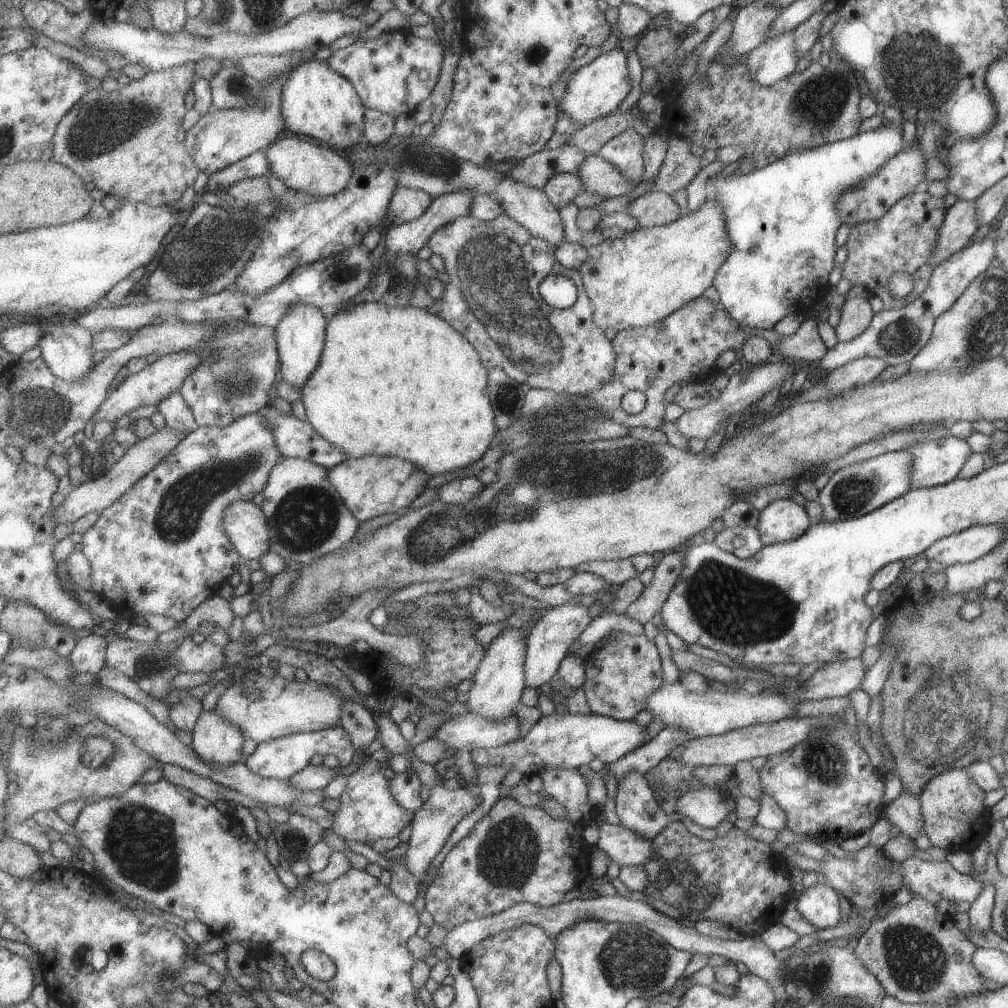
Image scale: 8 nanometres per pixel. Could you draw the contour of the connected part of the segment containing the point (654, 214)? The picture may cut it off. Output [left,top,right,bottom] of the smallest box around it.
[626,192,682,228]

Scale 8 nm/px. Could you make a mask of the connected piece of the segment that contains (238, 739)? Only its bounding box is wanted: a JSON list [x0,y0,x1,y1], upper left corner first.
[194,706,249,766]

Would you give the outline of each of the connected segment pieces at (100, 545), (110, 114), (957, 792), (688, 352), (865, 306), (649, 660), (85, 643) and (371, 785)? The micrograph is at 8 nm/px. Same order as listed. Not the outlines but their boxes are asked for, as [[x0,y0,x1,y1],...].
[[82,411,284,623],[54,62,203,206],[920,768,990,853],[587,295,752,428],[835,293,874,342],[586,632,664,721],[70,632,111,673],[332,759,417,845]]

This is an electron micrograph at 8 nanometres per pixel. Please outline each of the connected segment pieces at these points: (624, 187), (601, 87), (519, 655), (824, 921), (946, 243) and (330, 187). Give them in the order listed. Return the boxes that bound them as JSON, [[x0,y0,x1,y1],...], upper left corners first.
[[580,155,637,198],[561,47,632,125],[467,625,528,722],[797,881,840,929],[928,199,980,266],[266,133,355,197]]

